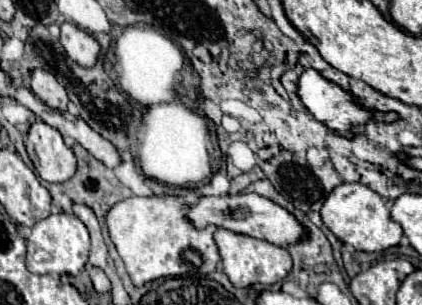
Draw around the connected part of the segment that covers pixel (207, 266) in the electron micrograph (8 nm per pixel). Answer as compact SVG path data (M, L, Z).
M130 197L116 203L106 213L106 225L118 255L136 287L162 277L182 277L186 273L212 273L220 261L212 239L216 227L196 229L184 217L186 205L174 197Z

